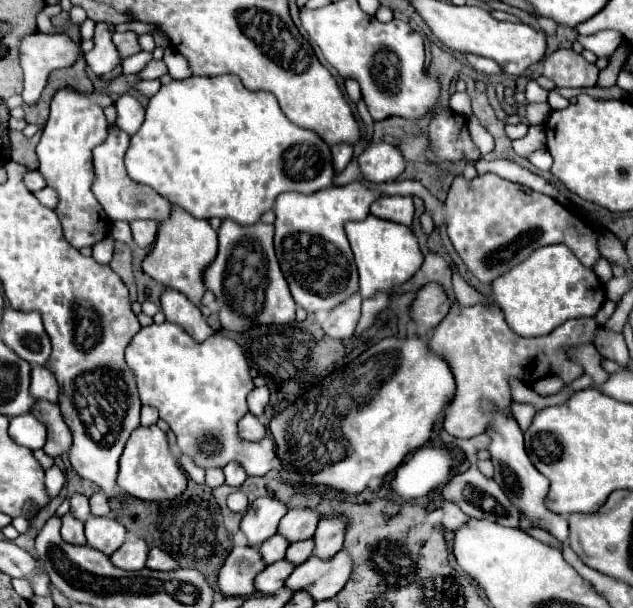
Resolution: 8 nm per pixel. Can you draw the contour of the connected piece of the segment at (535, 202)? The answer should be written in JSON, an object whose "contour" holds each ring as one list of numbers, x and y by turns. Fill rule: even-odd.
{"contour":[[482,174,482,176,476,176,474,180,466,180,464,176,454,178,448,198,444,202,444,220,448,224,448,236,458,252,458,256,464,260,468,270,482,284,492,284,494,278,508,272,522,260,526,260,530,256,530,252,534,252,542,246,548,246,548,244,566,244,586,268,594,268,594,264,600,260,598,228,592,226,592,222,586,216,574,214,570,208,558,204,554,198,534,192,528,186,504,180,496,174]]}

